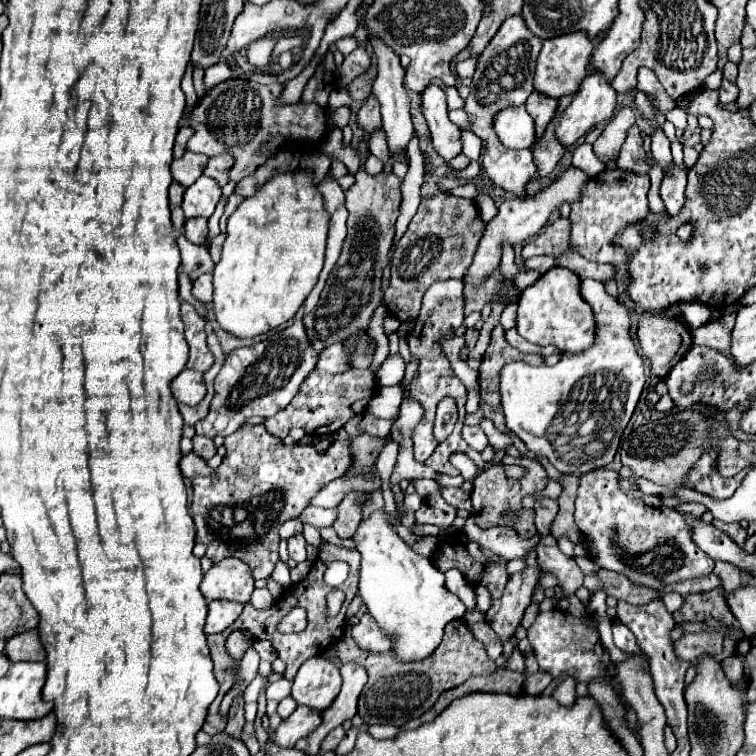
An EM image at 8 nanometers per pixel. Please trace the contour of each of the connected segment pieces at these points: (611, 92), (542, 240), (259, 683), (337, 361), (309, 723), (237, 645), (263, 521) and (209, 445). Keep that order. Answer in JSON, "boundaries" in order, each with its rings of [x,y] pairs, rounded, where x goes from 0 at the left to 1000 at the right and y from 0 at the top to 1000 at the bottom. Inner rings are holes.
{"boundaries":[[[[795,94],[782,97],[771,104],[766,123],[758,136],[745,147],[742,163],[734,171],[734,179],[747,194],[758,192],[766,181],[782,173],[787,165],[800,163],[811,155],[816,139],[816,120],[795,99]]],[[[734,290],[726,295],[716,311],[708,311],[700,321],[692,327],[692,340],[708,340],[708,337],[731,337],[742,340],[750,332],[758,332],[753,327],[753,290]]],[[[361,888],[356,896],[340,893],[340,896],[327,906],[327,911],[323,913],[321,923],[324,930],[339,929],[345,913],[353,910],[361,901],[369,901],[372,896],[374,896],[374,893],[372,893],[372,890],[364,890],[364,888]]],[[[443,454],[443,456],[435,456],[430,464],[422,467],[419,488],[435,491],[435,493],[454,493],[454,491],[459,491],[459,478],[462,478],[462,472],[456,470],[454,456]]],[[[393,933],[385,948],[374,951],[374,956],[364,967],[364,983],[369,988],[388,988],[396,978],[406,975],[425,959],[425,940],[414,940],[411,935]]],[[[306,835],[303,843],[300,843],[300,848],[298,848],[298,856],[300,856],[303,866],[319,872],[321,864],[324,864],[324,858],[329,856],[329,848],[319,840],[319,835]]],[[[348,561],[319,565],[313,573],[298,578],[300,602],[295,612],[282,623],[284,631],[258,631],[255,634],[255,665],[253,681],[261,700],[261,718],[274,721],[274,737],[287,745],[298,737],[313,737],[324,742],[337,766],[356,766],[364,745],[369,742],[369,694],[380,687],[396,684],[396,679],[409,668],[409,660],[435,636],[459,626],[464,615],[462,581],[444,582],[433,597],[419,597],[411,586],[374,589],[372,581],[351,570]]],[[[258,575],[255,578],[255,599],[261,599],[263,604],[269,604],[274,610],[287,599],[287,594],[284,594],[284,589],[282,589],[282,583],[276,578]]]]}

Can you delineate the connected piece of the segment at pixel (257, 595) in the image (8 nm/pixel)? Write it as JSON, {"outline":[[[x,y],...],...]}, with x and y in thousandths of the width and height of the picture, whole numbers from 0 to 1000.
{"outline":[[[337,778],[332,787],[331,798],[339,806],[356,806],[364,799],[364,792],[356,783],[356,780],[351,778]]]}

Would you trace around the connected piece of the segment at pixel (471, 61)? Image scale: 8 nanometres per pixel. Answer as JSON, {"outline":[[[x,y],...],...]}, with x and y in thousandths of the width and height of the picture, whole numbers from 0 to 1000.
{"outline":[[[634,74],[627,77],[619,77],[614,81],[608,81],[602,86],[602,93],[608,102],[616,102],[624,104],[628,95],[628,85],[632,81]]]}

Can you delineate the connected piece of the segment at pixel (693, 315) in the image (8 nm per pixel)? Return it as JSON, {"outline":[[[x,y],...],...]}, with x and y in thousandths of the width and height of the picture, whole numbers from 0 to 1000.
{"outline":[[[906,401],[901,406],[880,409],[880,414],[890,417],[890,419],[906,419],[906,427],[914,435],[922,435],[938,425],[938,406],[933,406],[927,401]]]}

